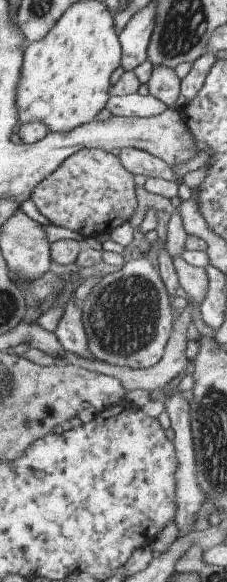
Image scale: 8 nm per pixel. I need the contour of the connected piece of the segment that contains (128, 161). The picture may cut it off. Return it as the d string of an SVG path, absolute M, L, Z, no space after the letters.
M124 147L120 149L118 159L122 167L132 175L156 177L156 179L178 183L174 179L175 173L164 161L160 161L160 159L156 159L156 157L152 157L149 153L138 148Z

